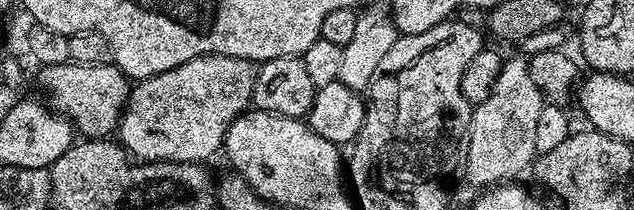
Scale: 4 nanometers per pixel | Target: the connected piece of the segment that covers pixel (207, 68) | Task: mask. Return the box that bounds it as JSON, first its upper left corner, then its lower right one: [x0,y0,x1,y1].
[116,56,258,164]

